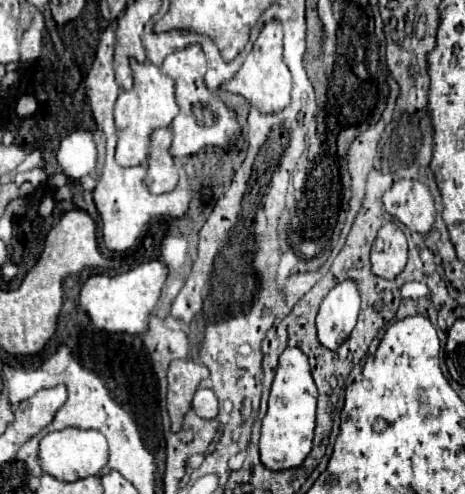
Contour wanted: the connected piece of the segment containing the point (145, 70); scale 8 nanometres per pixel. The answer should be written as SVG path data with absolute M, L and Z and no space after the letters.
M130 61L132 75L134 75L134 87L118 91L118 97L114 101L112 117L114 117L114 129L118 131L118 145L114 147L114 161L122 167L142 165L148 157L148 137L154 129L168 127L172 119L176 117L176 101L174 101L174 81L160 73L160 69L152 63L138 63Z

